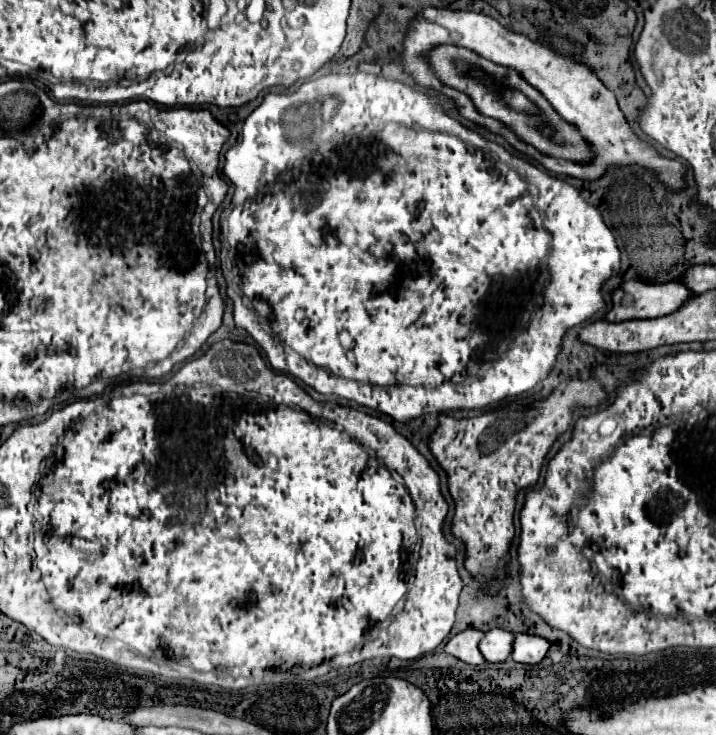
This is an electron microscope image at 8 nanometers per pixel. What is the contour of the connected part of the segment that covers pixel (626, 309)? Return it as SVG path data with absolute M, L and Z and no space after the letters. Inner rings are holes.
M626 281L612 295L612 309L608 311L608 321L628 321L628 319L656 319L662 315L676 313L688 303L694 293L684 283L664 283L652 285L642 281Z

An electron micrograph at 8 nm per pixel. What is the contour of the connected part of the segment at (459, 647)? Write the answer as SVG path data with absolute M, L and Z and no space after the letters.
M466 629L466 631L454 635L454 637L448 641L446 647L444 647L444 651L446 651L448 655L464 661L464 663L482 665L482 663L484 663L484 657L482 657L482 653L478 651L478 641L482 639L482 635L484 635L482 631Z

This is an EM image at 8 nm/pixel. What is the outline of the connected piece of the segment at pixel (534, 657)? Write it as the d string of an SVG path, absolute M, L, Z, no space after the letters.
M518 633L514 639L514 647L512 647L512 659L518 663L534 665L546 657L548 647L550 647L550 643L538 635Z

